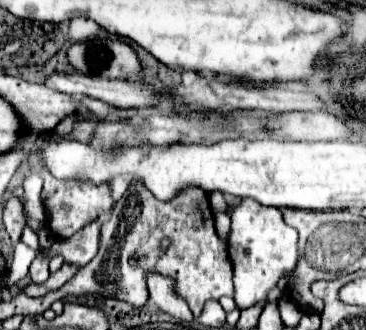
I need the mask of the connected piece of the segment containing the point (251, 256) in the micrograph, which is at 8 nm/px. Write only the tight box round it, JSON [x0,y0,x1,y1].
[228,198,298,310]

